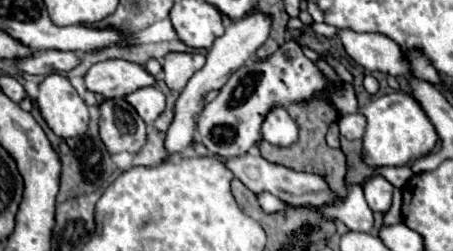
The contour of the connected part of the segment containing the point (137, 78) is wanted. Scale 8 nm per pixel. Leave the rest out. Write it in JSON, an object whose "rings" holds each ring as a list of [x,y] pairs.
{"rings":[[[105,60],[89,68],[85,88],[103,94],[107,100],[123,98],[137,88],[155,84],[155,78],[145,72],[145,68],[125,62],[125,60]]]}

